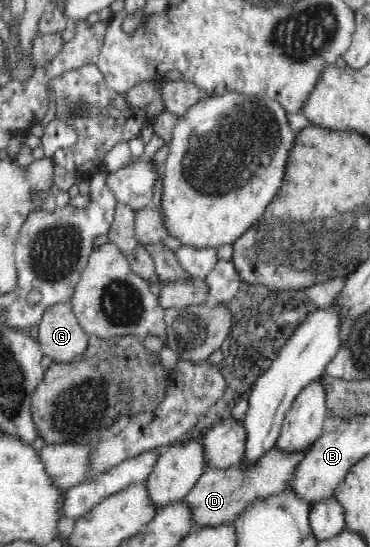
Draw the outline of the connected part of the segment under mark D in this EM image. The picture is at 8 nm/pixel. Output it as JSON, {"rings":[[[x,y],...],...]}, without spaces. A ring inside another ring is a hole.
{"rings":[[[273,448],[257,463],[257,467],[244,469],[243,463],[226,470],[206,468],[190,493],[183,499],[183,504],[191,509],[194,528],[216,527],[238,519],[243,509],[254,501],[284,495],[287,481],[295,472],[295,467],[302,461],[306,452],[284,455]]]}

